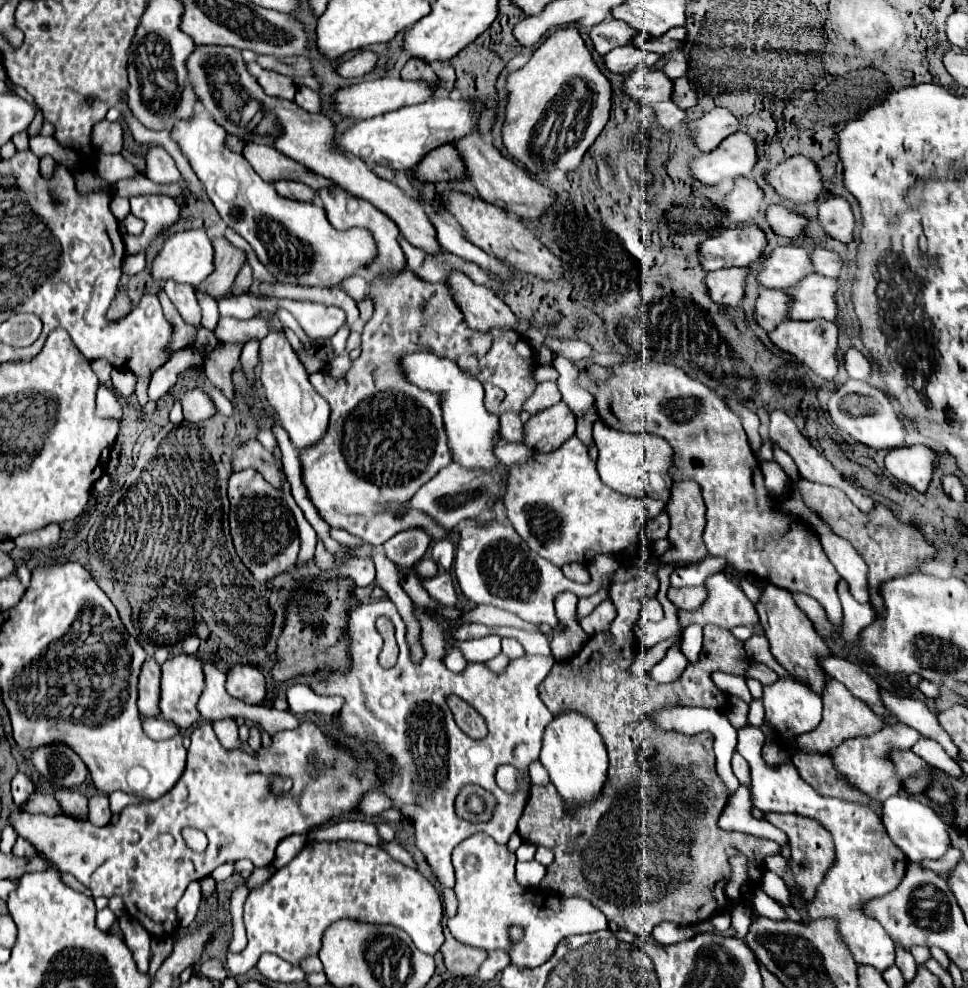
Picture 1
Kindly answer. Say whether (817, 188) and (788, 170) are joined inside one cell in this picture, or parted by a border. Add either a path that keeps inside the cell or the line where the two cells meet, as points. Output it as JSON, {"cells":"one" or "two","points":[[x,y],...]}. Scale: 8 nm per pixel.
{"cells":"one","points":[[800,184]]}

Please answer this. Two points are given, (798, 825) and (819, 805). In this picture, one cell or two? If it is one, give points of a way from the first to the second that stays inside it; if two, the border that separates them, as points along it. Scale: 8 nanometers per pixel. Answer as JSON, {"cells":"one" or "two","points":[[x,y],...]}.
{"cells":"two","points":[[765,813],[794,813],[816,820],[816,822],[823,826],[823,829],[827,830],[827,833],[832,835],[834,846]]}

